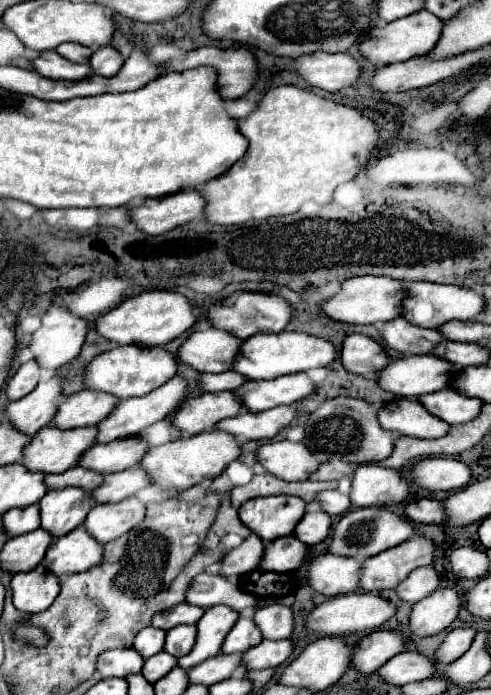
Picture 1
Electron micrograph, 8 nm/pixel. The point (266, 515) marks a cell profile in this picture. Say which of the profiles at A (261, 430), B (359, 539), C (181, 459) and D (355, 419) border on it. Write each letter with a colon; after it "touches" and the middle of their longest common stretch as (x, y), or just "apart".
A: apart
B: apart
C: apart
D: apart

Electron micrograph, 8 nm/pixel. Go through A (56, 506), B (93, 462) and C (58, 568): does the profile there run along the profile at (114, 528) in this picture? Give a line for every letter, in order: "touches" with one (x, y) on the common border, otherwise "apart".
A: touches (87, 513)
B: apart
C: touches (92, 535)

